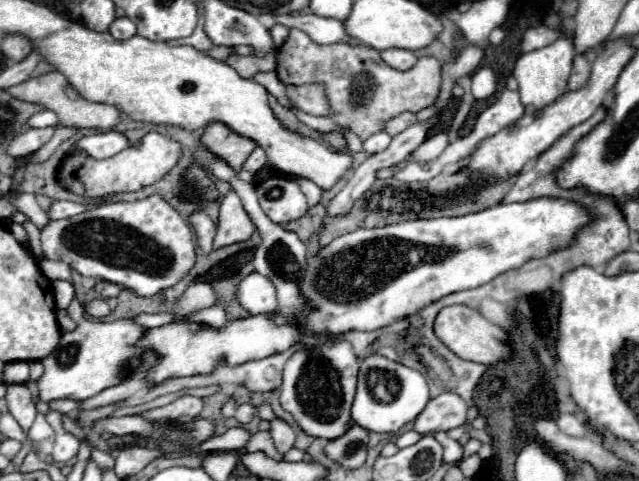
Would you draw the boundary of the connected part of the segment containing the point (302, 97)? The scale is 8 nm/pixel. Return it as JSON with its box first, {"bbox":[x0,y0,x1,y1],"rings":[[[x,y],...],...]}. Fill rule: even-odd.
{"bbox":[288,83,330,115],"rings":[[[308,83],[308,85],[290,85],[288,97],[296,107],[310,115],[330,115],[330,103],[324,93],[324,85],[320,83]]]}

